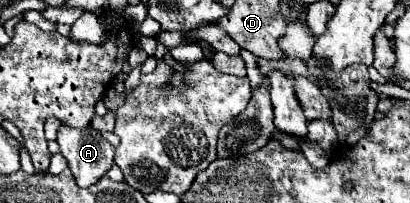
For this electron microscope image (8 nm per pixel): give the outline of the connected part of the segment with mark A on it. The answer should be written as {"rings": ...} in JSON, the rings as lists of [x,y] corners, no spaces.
{"rings":[[[62,125],[58,131],[58,145],[80,187],[98,183],[112,167],[114,147],[92,127],[72,129]]]}

